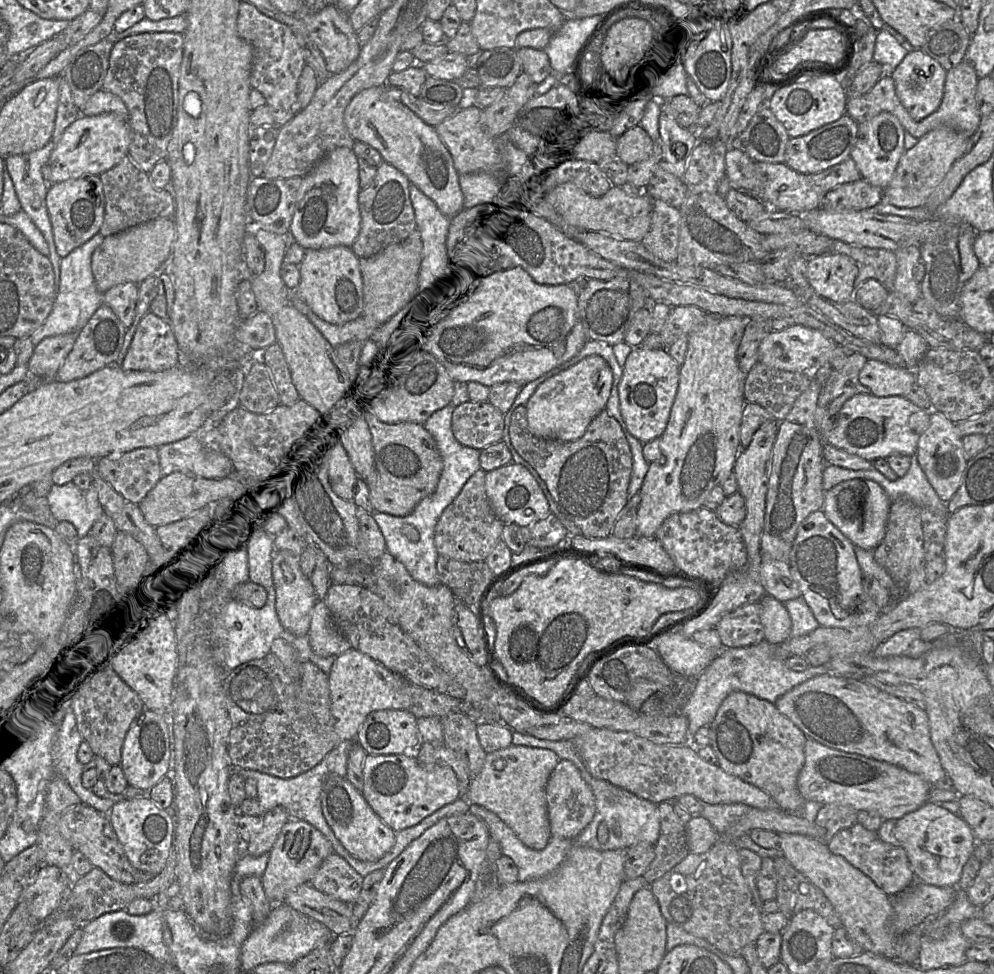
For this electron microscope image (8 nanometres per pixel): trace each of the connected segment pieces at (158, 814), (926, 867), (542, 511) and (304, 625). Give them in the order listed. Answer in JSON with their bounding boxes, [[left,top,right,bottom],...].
[[107,798,174,873],[895,802,978,888],[485,463,551,527],[272,550,318,636]]

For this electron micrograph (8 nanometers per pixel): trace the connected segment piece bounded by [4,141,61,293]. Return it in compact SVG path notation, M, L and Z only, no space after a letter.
M49 141L42 148L32 151L27 154L9 155L5 158L4 167L7 169L9 176L12 180L13 187L21 205L22 211L24 211L35 224L35 226L42 233L48 248L49 248L49 260L53 267L54 281L56 287L56 293L59 286L59 273L60 273L60 260L61 257L56 252L56 247L53 239L52 226L48 211L46 208L45 197L49 185L46 183L42 176L42 167L47 163L51 152L56 143Z

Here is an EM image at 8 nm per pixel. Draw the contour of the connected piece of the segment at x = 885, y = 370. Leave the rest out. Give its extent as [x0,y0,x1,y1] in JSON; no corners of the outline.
[859,359,916,397]

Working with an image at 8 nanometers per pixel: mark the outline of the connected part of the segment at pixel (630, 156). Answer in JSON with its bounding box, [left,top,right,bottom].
[616,126,654,166]

